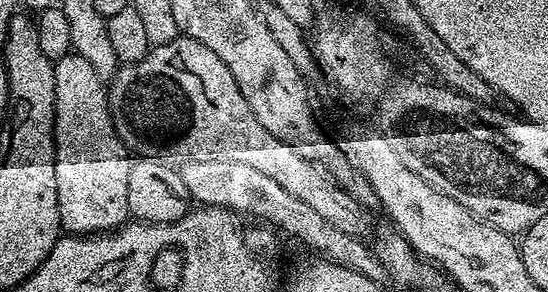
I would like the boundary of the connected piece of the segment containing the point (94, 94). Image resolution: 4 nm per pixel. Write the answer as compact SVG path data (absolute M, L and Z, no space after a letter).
M72 52L56 59L53 71L53 144L57 147L55 188L62 231L69 236L112 232L126 225L131 218L127 208L131 154L113 127L106 83L83 56Z

